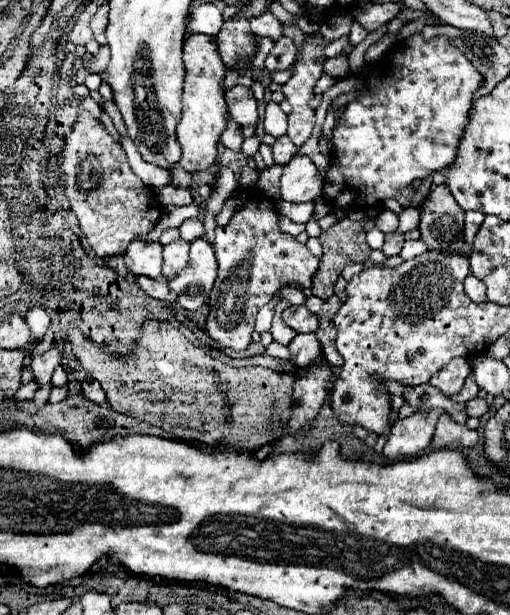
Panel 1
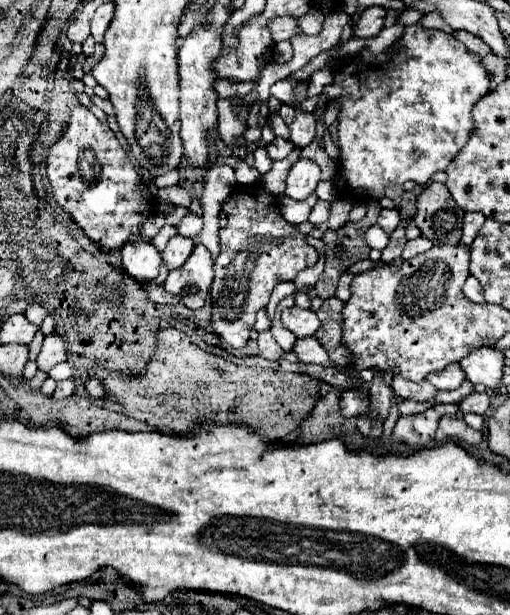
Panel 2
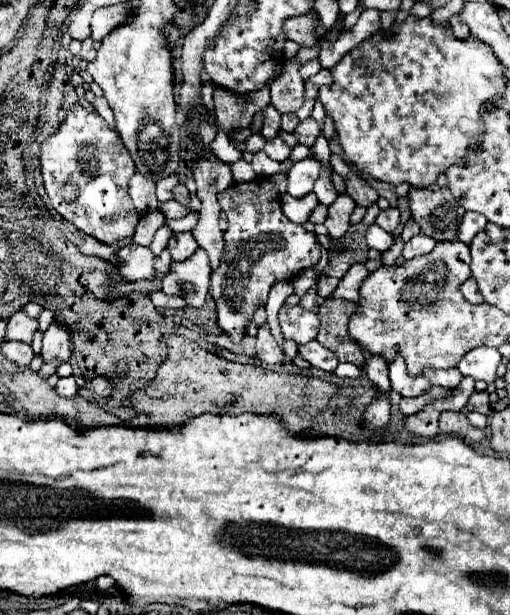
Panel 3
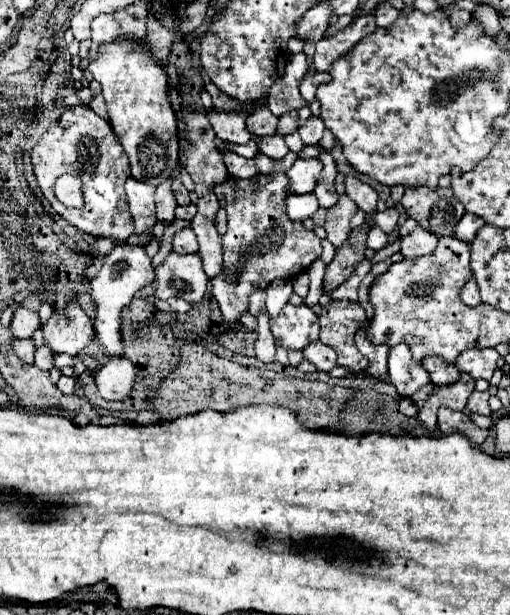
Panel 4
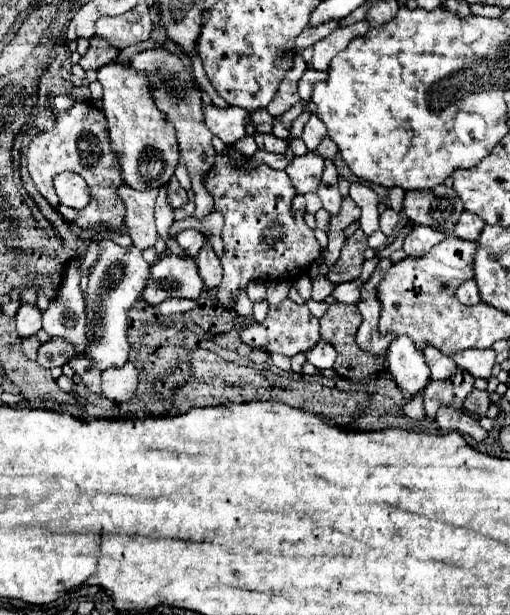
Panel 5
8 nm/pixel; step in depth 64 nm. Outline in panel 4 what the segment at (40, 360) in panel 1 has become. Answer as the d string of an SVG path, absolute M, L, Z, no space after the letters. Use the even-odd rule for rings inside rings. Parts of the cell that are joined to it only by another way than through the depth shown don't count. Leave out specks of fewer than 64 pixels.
M70 300L66 308L54 310L48 322L42 326L44 342L54 352L68 352L72 356L80 354L94 338L90 330L90 318L84 314L78 300Z

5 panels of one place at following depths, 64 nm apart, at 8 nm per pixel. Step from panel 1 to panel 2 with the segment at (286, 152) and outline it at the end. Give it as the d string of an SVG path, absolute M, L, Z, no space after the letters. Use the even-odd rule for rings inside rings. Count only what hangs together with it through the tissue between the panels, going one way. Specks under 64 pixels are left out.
M274 138L274 142L266 144L266 152L270 154L272 160L282 160L282 158L286 158L292 150L294 150L294 144L292 144L290 140L284 140L284 138Z

